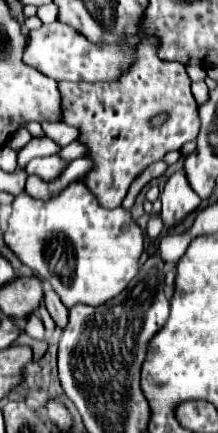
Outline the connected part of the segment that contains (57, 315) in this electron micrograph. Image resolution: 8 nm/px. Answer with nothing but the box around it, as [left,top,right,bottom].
[43,291,67,327]

